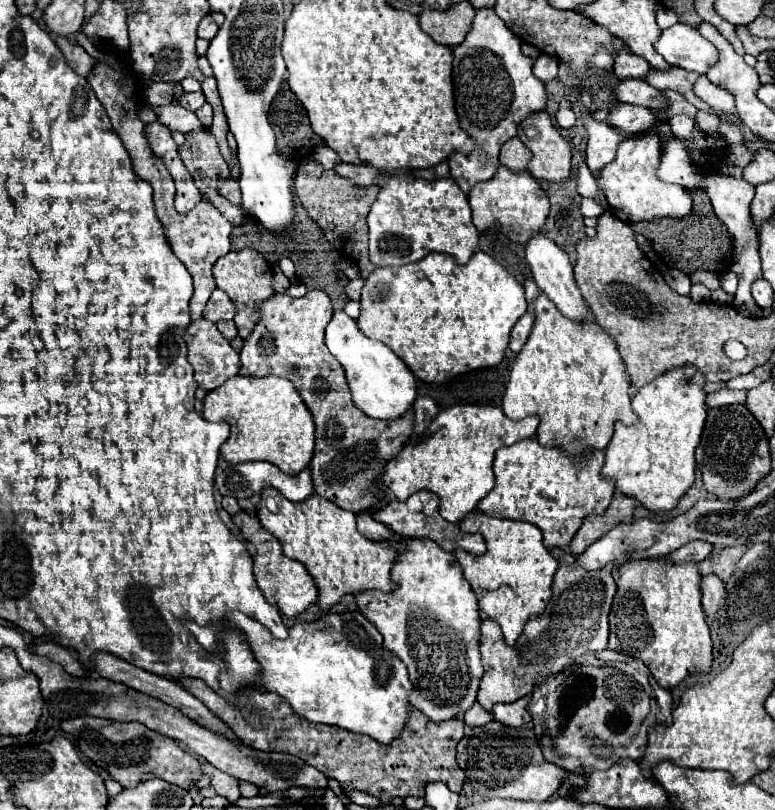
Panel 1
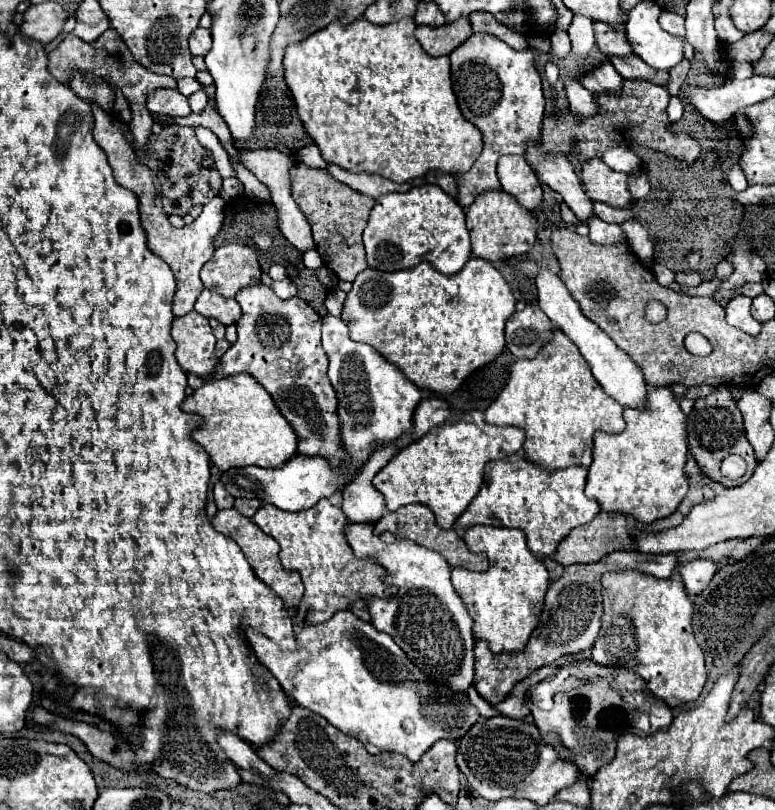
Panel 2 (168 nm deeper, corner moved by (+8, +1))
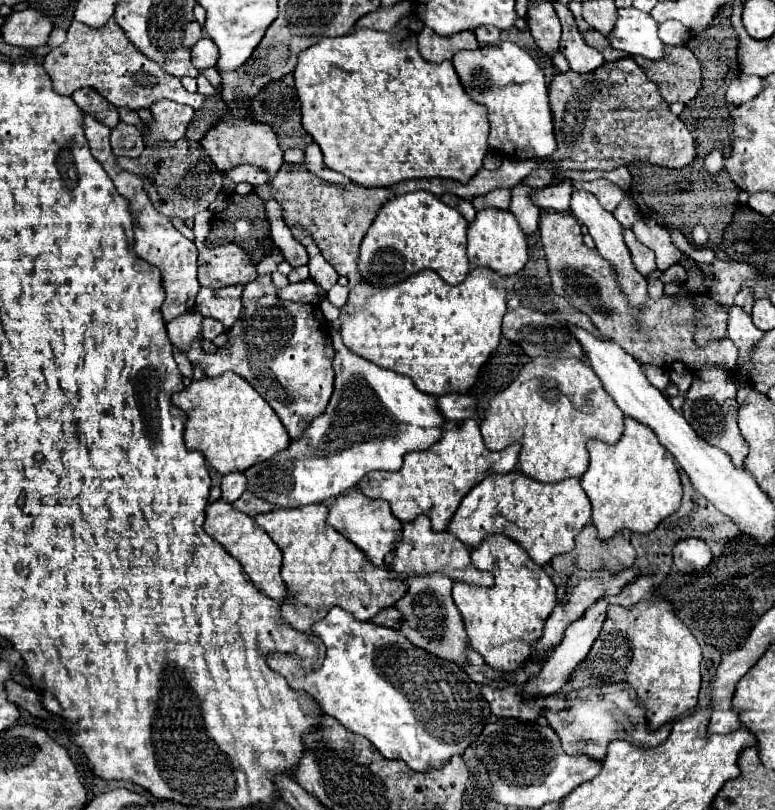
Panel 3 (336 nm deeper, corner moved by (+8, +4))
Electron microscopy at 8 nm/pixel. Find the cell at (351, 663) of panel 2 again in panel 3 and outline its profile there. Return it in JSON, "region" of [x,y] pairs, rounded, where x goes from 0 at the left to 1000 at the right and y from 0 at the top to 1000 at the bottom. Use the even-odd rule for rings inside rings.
{"region":[[[431,749],[423,757],[426,764],[415,764],[403,773],[403,783],[410,785],[421,799],[421,814],[413,826],[392,831],[387,814],[369,806],[348,806],[346,821],[361,831],[379,853],[400,856],[415,873],[415,878],[436,888],[446,900],[470,907],[477,917],[501,937],[519,937],[532,952],[552,952],[573,947],[586,932],[596,932],[601,922],[619,907],[632,885],[632,870],[622,860],[617,843],[612,843],[601,828],[588,819],[573,816],[547,801],[532,796],[519,781],[485,772],[480,767],[462,767],[449,754]]]}

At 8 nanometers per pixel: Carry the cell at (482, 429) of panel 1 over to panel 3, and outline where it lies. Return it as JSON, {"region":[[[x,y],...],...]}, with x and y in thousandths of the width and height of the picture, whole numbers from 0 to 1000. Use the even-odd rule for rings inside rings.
{"region":[[[578,520],[573,525],[573,537],[550,557],[532,557],[521,564],[521,574],[511,584],[483,581],[475,584],[462,604],[477,616],[495,616],[503,621],[506,633],[519,643],[534,643],[539,636],[552,636],[557,643],[557,656],[573,656],[588,633],[596,614],[622,596],[632,586],[650,586],[666,577],[671,549],[655,549],[648,557],[630,557],[617,522],[604,520]]]}

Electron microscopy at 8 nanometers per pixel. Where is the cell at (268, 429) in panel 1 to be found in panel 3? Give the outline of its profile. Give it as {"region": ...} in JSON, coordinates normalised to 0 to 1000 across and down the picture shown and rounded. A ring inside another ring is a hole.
{"region":[[[305,460],[248,470],[245,478],[222,488],[222,498],[243,515],[237,525],[240,552],[245,557],[258,557],[286,586],[315,581],[343,569],[374,547],[374,540],[354,505]]]}

